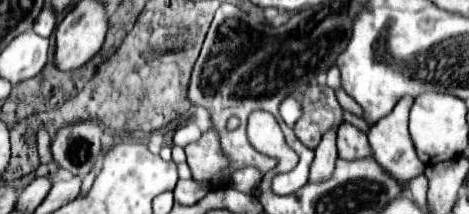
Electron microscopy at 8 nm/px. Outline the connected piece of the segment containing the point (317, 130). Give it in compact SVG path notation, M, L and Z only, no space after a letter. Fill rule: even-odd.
M316 86L314 90L308 90L304 96L304 114L294 124L294 132L300 138L300 142L314 150L316 144L320 144L324 132L328 128L336 128L344 124L344 110L336 100L336 92L326 86Z

